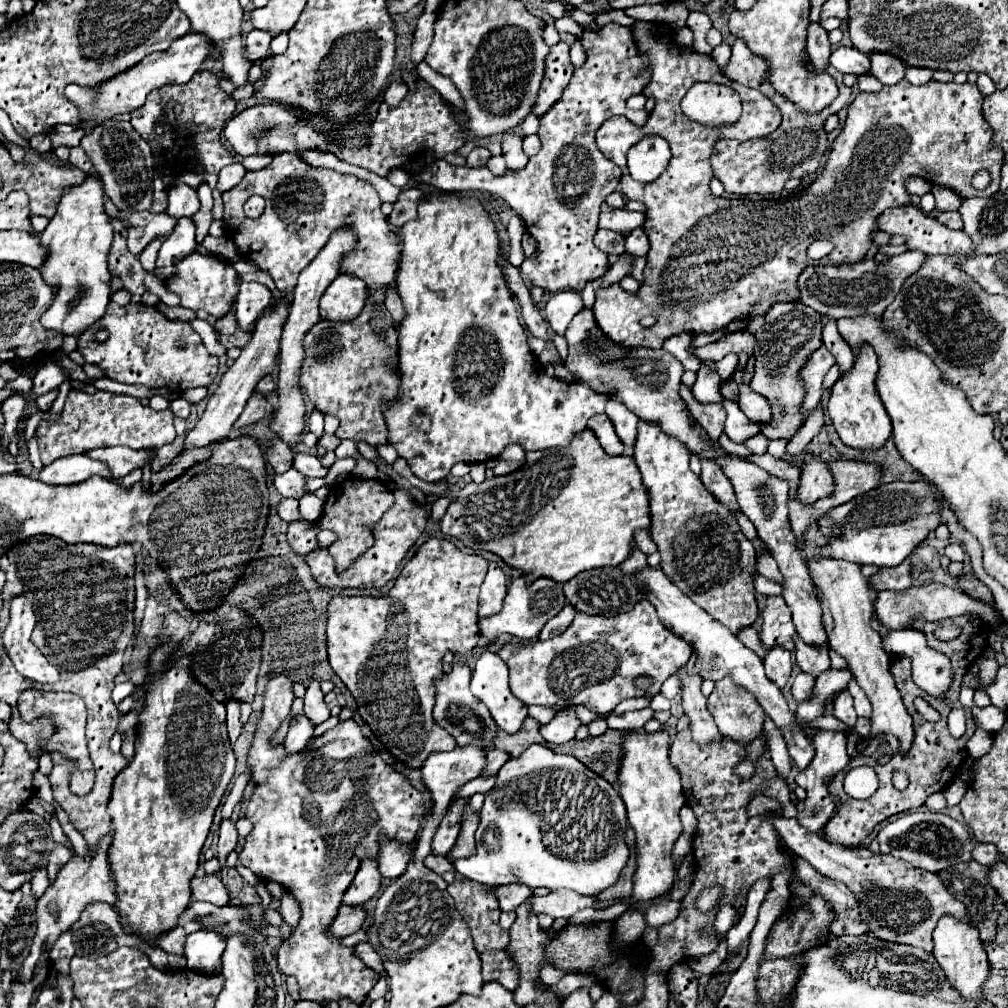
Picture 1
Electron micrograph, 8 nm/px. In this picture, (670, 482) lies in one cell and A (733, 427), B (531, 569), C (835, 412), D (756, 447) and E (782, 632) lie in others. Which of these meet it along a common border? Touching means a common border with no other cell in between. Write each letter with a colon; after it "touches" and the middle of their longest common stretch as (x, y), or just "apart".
A: apart
B: touches (646, 488)
C: apart
D: apart
E: touches (759, 614)

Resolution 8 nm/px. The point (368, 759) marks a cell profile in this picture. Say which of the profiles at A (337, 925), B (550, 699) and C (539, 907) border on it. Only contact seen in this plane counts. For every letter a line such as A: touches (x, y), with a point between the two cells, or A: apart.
A: touches (330, 923)
B: apart
C: apart

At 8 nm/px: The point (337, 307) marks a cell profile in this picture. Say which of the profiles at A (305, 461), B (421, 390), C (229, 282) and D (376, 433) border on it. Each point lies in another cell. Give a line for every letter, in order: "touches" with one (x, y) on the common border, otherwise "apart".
A: apart
B: apart
C: apart
D: touches (353, 316)

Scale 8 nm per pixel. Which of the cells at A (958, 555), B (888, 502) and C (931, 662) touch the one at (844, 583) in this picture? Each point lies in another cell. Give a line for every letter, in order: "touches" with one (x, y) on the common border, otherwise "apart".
A: apart
B: touches (839, 559)
C: touches (883, 646)

